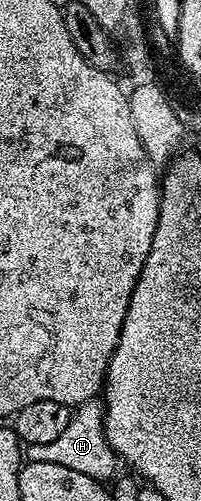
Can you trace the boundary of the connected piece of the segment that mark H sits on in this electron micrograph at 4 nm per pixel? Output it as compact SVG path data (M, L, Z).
M102 399L87 400L72 411L69 422L53 442L28 444L25 448L26 459L30 462L54 462L57 466L66 466L69 470L77 470L77 474L86 474L88 478L100 482L111 482L116 479L115 451L109 446L105 426L103 425Z

